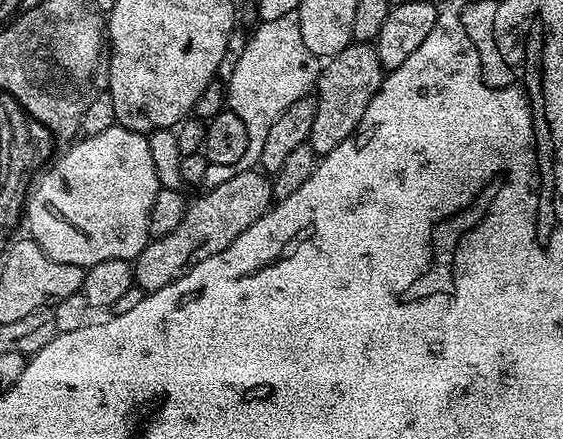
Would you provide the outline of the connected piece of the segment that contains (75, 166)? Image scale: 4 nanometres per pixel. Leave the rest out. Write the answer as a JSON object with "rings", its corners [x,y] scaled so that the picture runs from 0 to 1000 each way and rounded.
{"rings":[[[204,285],[185,294],[185,303],[140,314],[119,335],[124,337],[66,401],[52,437],[43,474],[43,508],[53,515],[52,542],[64,547],[85,585],[147,613],[178,604],[178,595],[243,590],[270,542],[263,494],[270,485],[270,458],[277,458],[284,433],[261,310],[250,298]]]}

